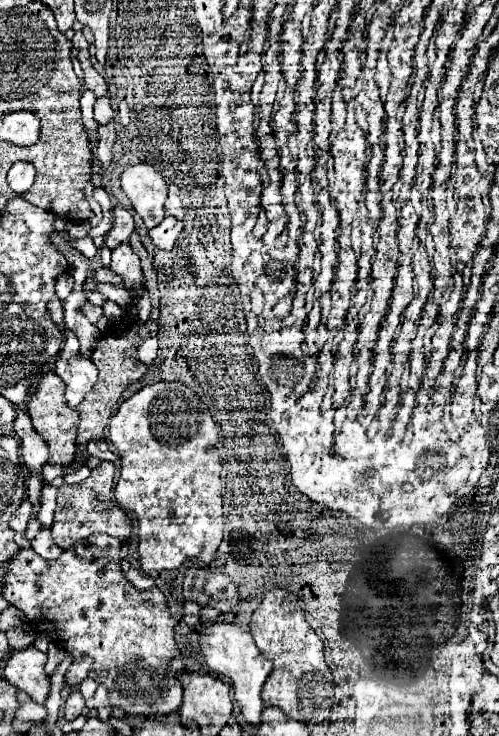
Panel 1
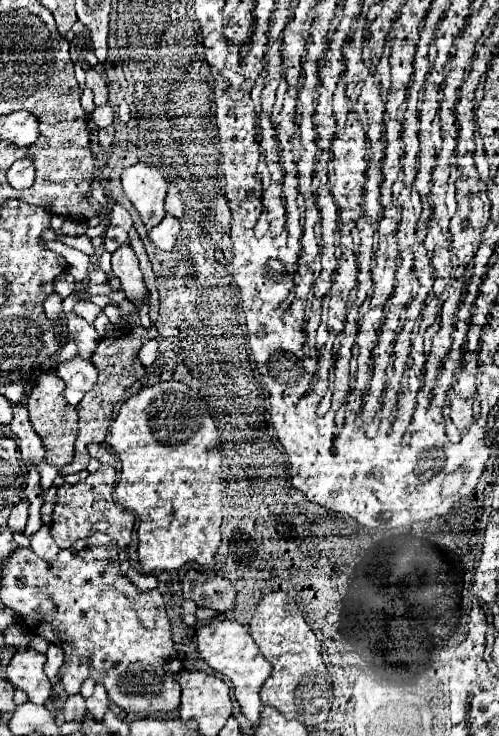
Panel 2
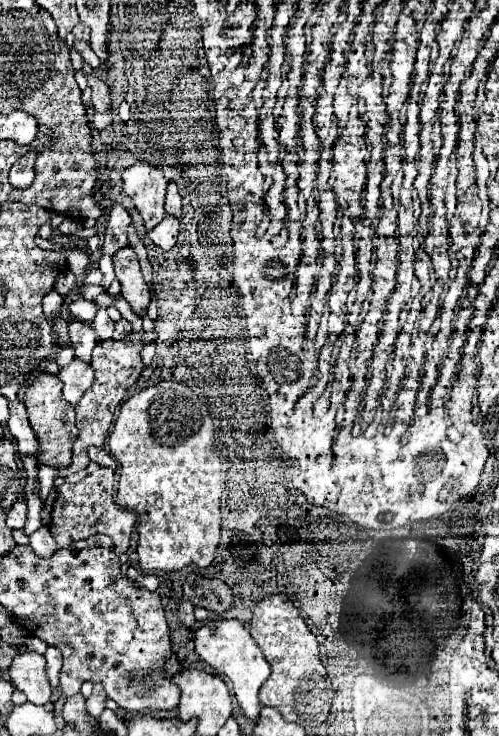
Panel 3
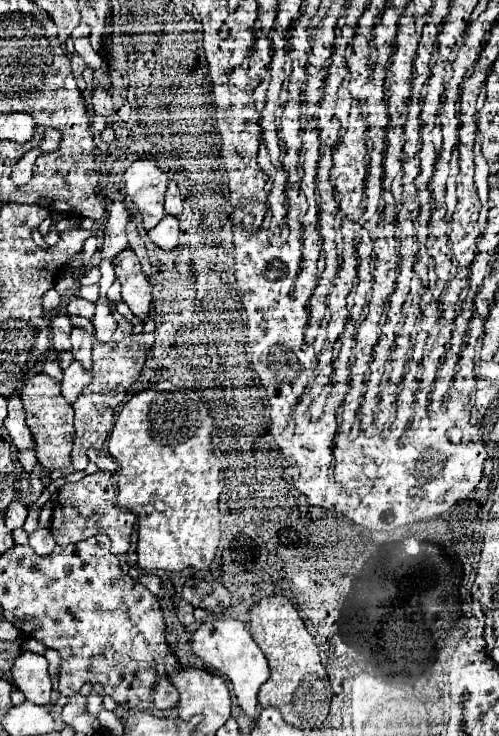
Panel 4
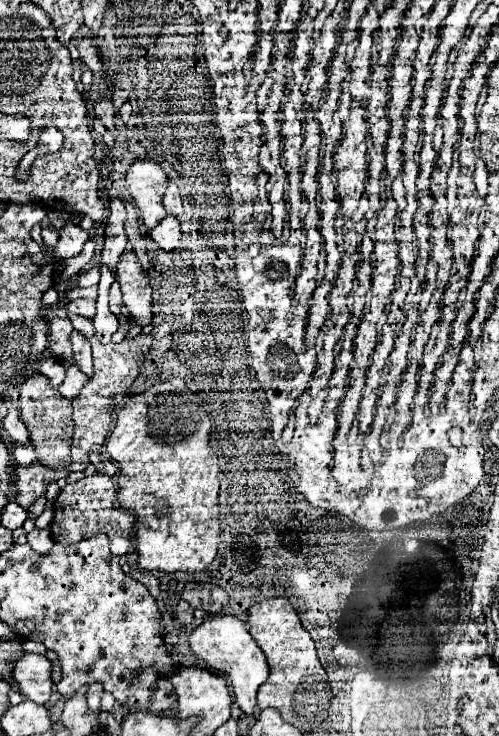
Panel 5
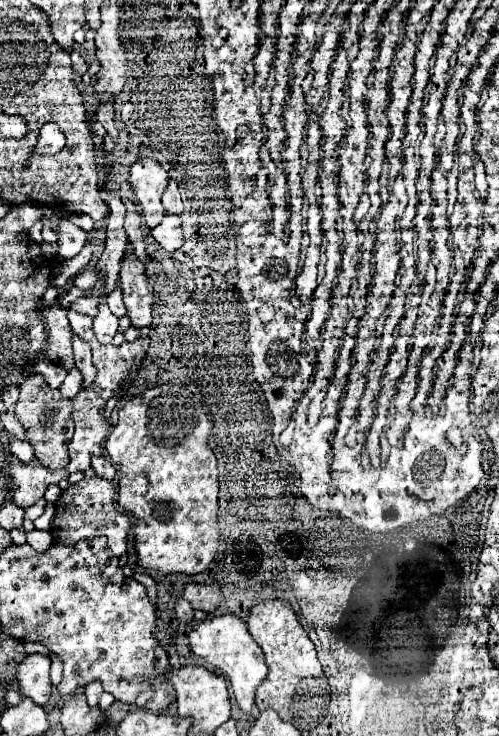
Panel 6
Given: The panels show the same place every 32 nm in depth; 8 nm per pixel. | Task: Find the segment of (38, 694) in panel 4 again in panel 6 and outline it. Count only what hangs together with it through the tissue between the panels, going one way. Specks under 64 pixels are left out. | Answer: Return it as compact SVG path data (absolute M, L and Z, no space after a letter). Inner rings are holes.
M26 654L18 664L16 680L20 684L20 694L44 706L52 694L50 682L50 658L40 654Z

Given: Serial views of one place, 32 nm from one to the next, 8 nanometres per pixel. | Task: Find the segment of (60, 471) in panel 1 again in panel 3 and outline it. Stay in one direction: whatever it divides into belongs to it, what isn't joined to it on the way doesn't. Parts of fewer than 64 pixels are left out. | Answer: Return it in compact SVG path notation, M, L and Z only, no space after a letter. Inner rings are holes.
M41 463L38 466L38 478L40 481L40 498L41 501L44 502L50 493L54 485L56 468L46 466Z

